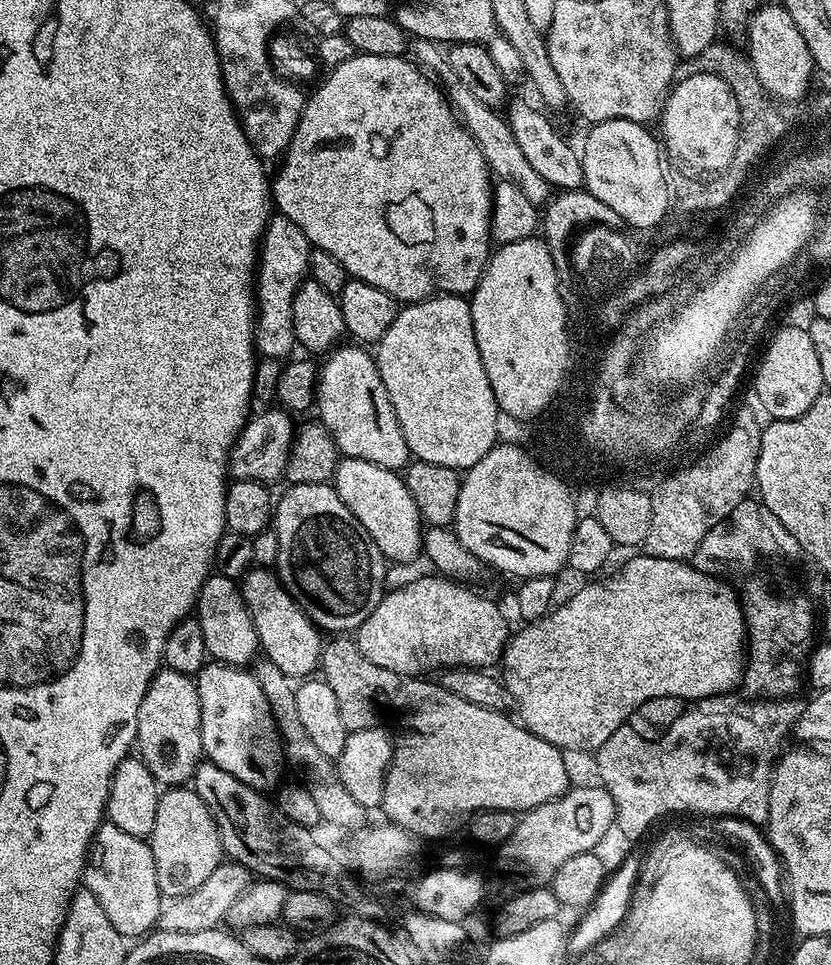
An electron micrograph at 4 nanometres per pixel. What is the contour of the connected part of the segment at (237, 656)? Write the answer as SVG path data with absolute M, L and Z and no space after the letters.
M219 574L209 575L200 588L194 618L202 626L202 638L206 638L206 650L213 661L248 666L257 659L260 646L258 634L254 630L250 610L246 610L246 602L237 581Z

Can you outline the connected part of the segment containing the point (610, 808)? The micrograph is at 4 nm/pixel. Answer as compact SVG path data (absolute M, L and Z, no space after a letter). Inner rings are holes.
M603 786L595 787L569 787L558 798L532 808L517 819L514 834L500 845L498 855L505 870L520 880L521 889L545 887L562 862L574 858L574 854L593 851L597 847L595 844L608 831L613 831L616 822L614 798L610 798Z

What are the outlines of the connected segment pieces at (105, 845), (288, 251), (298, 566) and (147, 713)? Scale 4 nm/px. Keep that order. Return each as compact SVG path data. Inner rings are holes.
M101 823L88 848L82 884L102 905L106 919L114 925L114 930L125 938L143 938L159 925L162 897L158 870L154 870L152 845L147 839L139 840L134 838L134 834L118 830L118 826Z
M273 214L268 218L258 245L258 263L254 273L254 311L256 314L256 350L261 357L283 361L297 347L292 321L294 294L308 276L308 259L312 253L306 234L290 218Z
M331 483L293 484L285 489L274 504L274 531L278 538L278 558L274 568L280 582L317 628L325 633L330 632L328 634L351 633L370 616L385 596L386 561L380 555L378 546L374 546L372 539L360 527L354 514L350 514L346 502L338 498Z
M161 667L144 692L142 706L138 706L135 742L138 759L150 770L157 785L184 786L191 781L204 756L201 730L202 710L195 679Z

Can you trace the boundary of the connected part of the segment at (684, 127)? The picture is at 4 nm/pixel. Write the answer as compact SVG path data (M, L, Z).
M712 72L685 75L679 83L669 91L665 105L668 107L665 120L668 146L682 165L692 171L713 172L726 165L732 152L733 137L736 134L736 121L739 120L739 108L733 85L716 76Z

